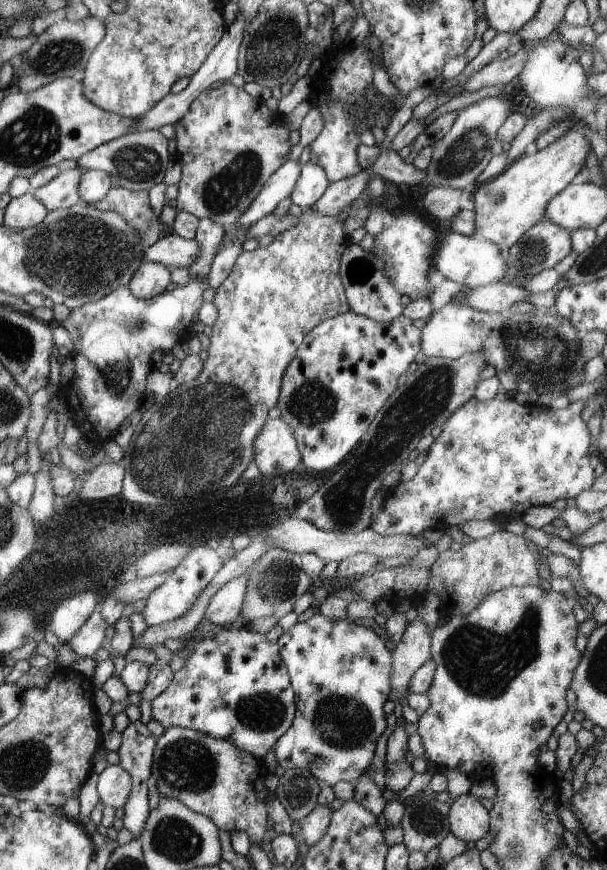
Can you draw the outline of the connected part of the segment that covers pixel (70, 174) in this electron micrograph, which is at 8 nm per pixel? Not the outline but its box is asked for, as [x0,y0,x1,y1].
[32,166,83,211]

